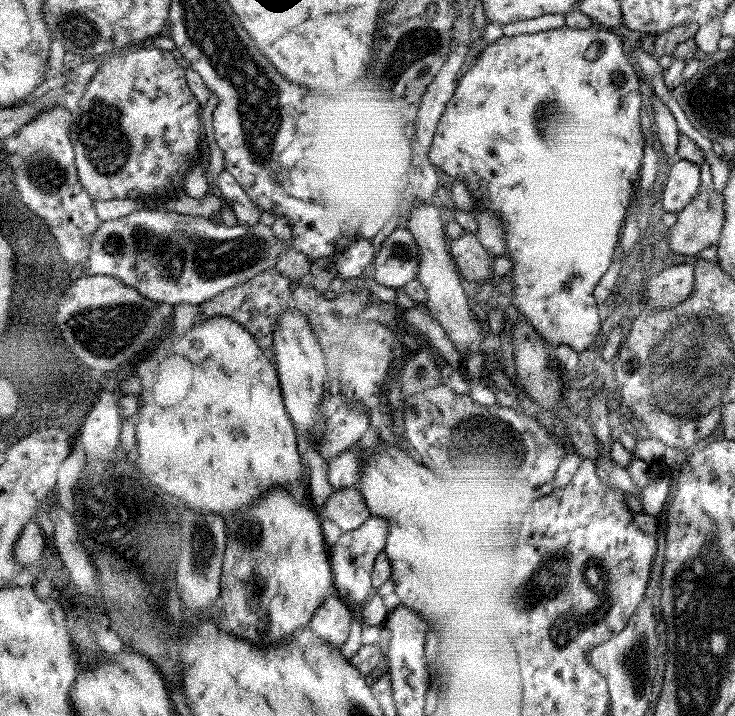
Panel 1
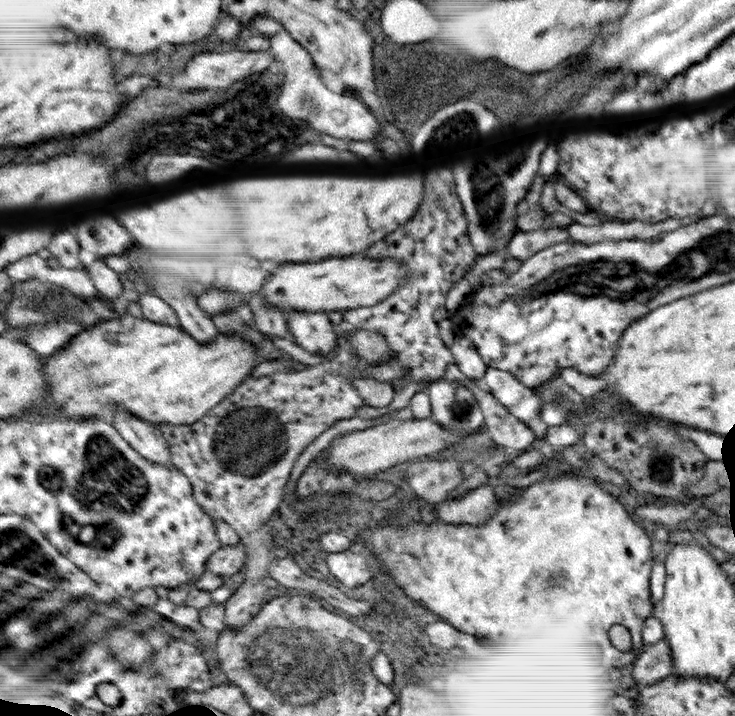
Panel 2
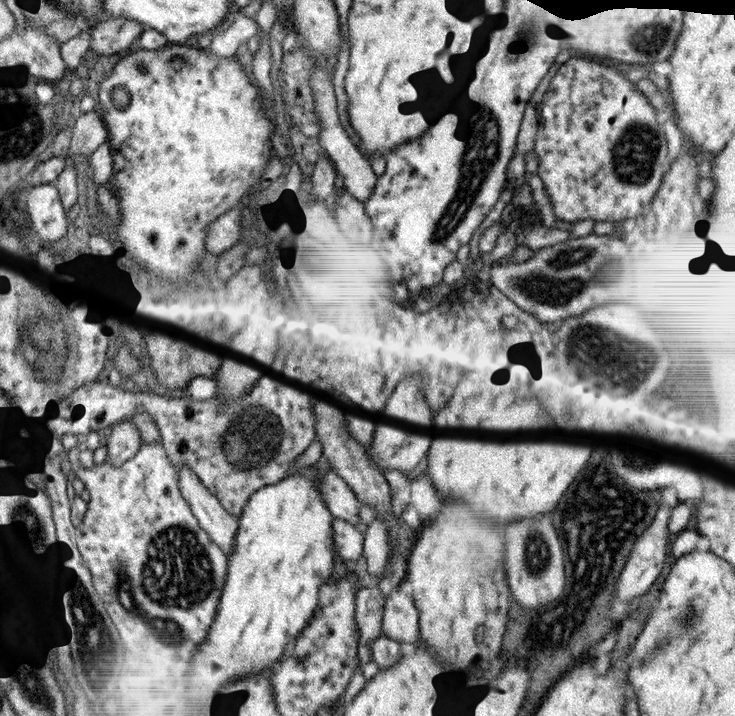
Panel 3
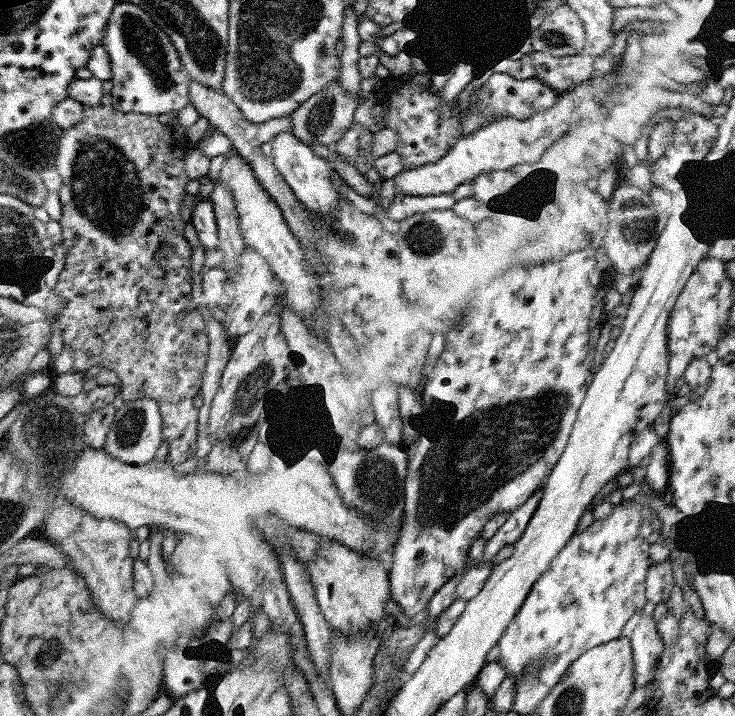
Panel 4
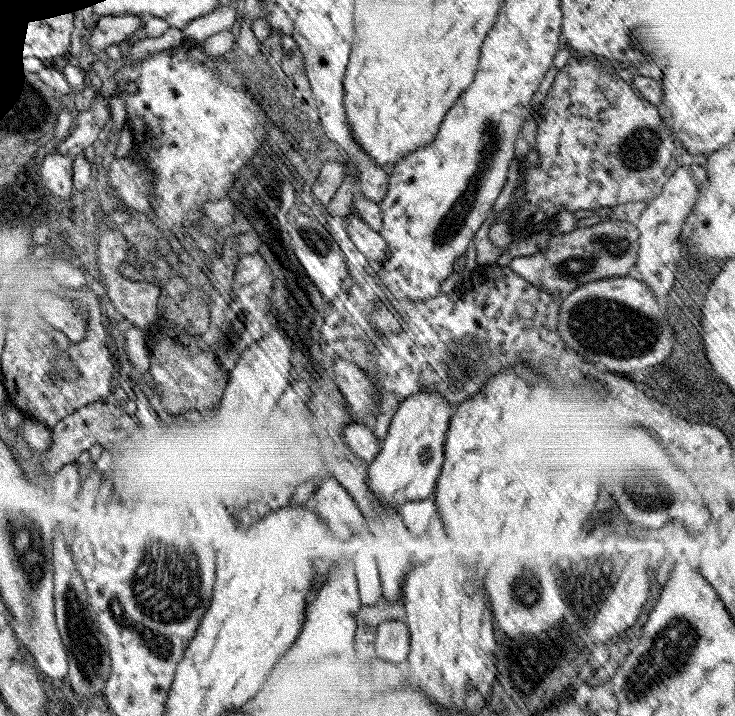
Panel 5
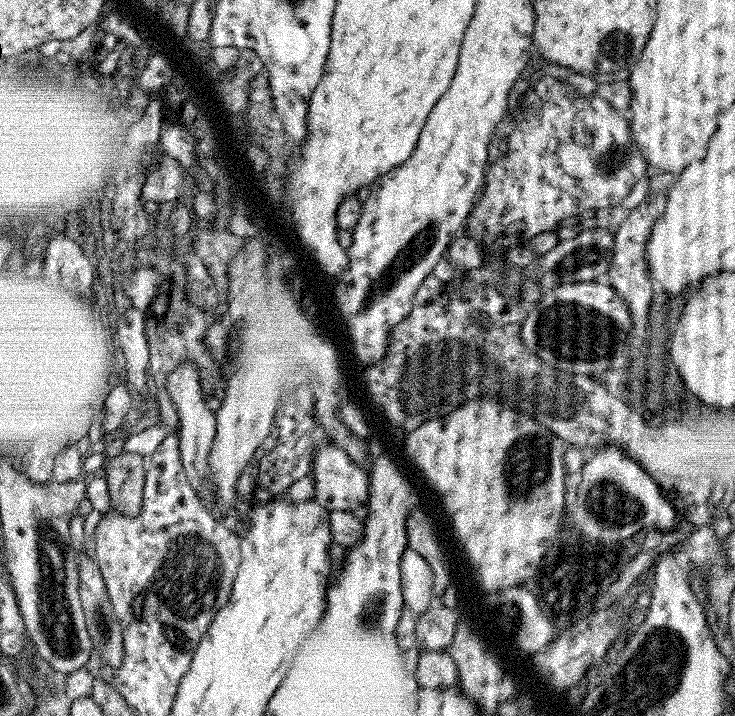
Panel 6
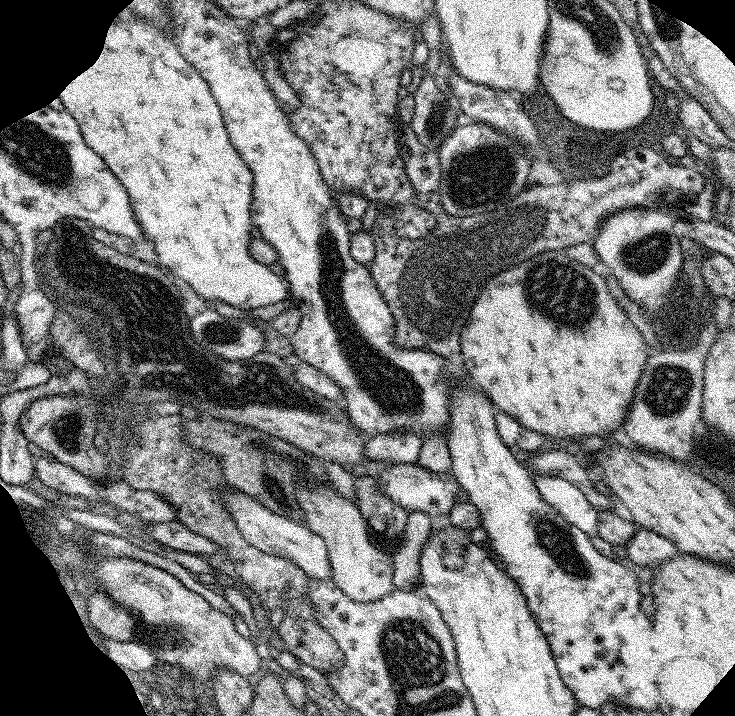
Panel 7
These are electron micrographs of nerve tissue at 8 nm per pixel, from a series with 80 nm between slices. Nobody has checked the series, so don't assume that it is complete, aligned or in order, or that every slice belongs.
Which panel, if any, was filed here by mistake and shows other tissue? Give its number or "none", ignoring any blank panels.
4

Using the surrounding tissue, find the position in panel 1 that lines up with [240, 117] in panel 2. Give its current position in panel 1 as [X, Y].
[125, 545]

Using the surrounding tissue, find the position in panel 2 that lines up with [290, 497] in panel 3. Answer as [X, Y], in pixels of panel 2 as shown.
[197, 385]

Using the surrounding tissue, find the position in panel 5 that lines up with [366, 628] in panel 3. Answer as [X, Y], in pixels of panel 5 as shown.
[357, 646]

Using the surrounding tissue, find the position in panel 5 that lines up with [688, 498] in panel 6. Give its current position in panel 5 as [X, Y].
[714, 491]

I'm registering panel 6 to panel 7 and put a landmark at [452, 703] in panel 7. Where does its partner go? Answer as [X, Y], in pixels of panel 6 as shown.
[173, 642]

